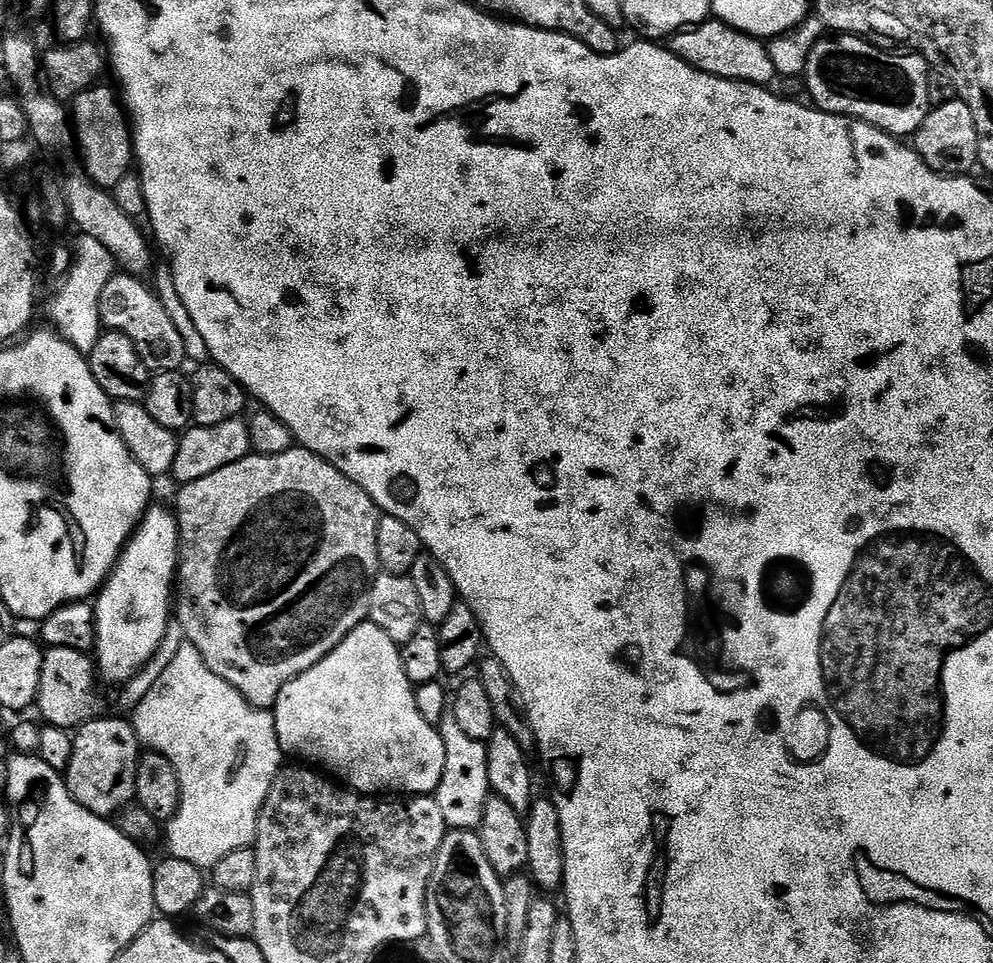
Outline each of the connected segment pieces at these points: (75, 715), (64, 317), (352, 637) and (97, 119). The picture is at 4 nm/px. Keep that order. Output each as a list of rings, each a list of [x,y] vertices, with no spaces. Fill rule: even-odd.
[[[48,648],[40,665],[42,674],[34,708],[40,711],[39,719],[47,727],[75,730],[97,715],[96,684],[92,681],[94,660],[91,655],[69,648]]]
[[[83,235],[78,240],[76,252],[74,248],[74,255],[66,269],[68,277],[61,282],[60,289],[53,294],[52,301],[48,304],[48,320],[53,324],[49,325],[69,347],[81,354],[87,354],[94,350],[102,335],[98,298],[102,296],[102,289],[114,274],[114,264],[98,241]]]
[[[371,622],[359,624],[334,651],[326,654],[326,658],[319,660],[313,668],[306,670],[301,676],[294,677],[280,691],[280,697],[274,705],[274,715],[276,717],[276,733],[278,734],[278,742],[280,743],[280,751],[284,753],[285,757],[292,758],[292,756],[297,756],[298,759],[305,760],[308,763],[305,765],[319,766],[329,777],[335,778],[343,787],[353,792],[359,792],[361,796],[376,798],[384,794],[380,792],[397,792],[400,795],[397,797],[400,798],[432,796],[435,793],[438,782],[442,778],[442,770],[446,762],[444,739],[440,737],[439,731],[432,724],[426,722],[418,714],[413,685],[409,684],[401,668],[400,648],[393,644],[388,639],[388,636],[380,628],[371,624]]]
[[[93,86],[78,94],[70,104],[70,124],[74,129],[74,144],[80,147],[84,159],[83,171],[97,187],[113,190],[124,176],[129,175],[134,164],[134,153],[130,139],[130,124],[125,109],[117,95],[108,88]]]

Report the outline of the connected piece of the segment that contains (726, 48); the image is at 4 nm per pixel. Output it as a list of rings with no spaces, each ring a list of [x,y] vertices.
[[[705,22],[695,25],[691,30],[676,33],[671,37],[670,50],[691,68],[697,68],[700,72],[716,76],[720,80],[752,82],[763,68],[768,70],[772,67],[765,45],[761,41],[731,31],[719,22]]]

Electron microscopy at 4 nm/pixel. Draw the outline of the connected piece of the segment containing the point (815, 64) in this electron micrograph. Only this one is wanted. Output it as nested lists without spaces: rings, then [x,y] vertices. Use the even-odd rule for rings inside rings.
[[[821,38],[810,50],[810,58],[802,73],[802,81],[808,87],[808,96],[819,111],[829,112],[832,116],[847,116],[868,124],[879,132],[897,138],[915,137],[922,122],[927,118],[930,107],[927,100],[927,88],[930,85],[930,69],[919,54],[900,54],[891,56],[888,50],[881,50],[877,45],[859,38]]]

